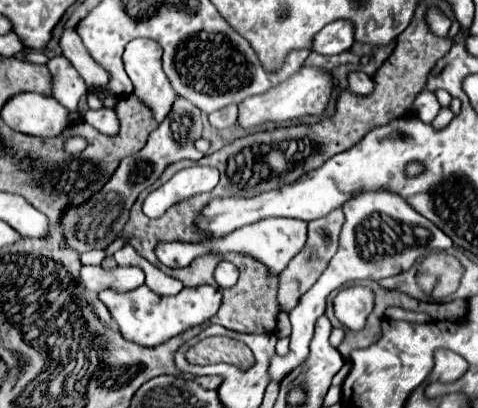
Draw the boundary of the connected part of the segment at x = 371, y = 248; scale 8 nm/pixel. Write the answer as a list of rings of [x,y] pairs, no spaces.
[[[362,191],[354,195],[344,205],[346,223],[340,233],[338,253],[332,257],[328,269],[320,275],[314,287],[300,299],[298,307],[290,311],[292,335],[290,335],[290,353],[274,355],[270,363],[270,379],[280,383],[290,375],[304,359],[308,359],[308,343],[314,335],[314,323],[326,311],[326,299],[332,291],[356,283],[356,281],[380,281],[384,277],[394,277],[408,271],[420,257],[426,257],[432,251],[446,251],[452,247],[452,239],[444,235],[432,221],[414,211],[400,195],[390,191]]]

